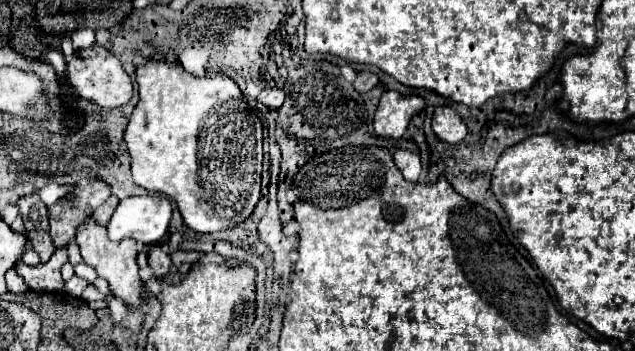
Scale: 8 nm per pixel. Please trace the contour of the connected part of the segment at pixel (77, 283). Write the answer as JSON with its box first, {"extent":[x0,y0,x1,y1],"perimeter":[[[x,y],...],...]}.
{"extent":[65,276,89,296],"perimeter":[[[73,276],[69,282],[65,282],[65,292],[73,294],[73,296],[81,296],[81,292],[87,288],[87,284],[89,284],[89,282],[85,282],[83,278]]]}

